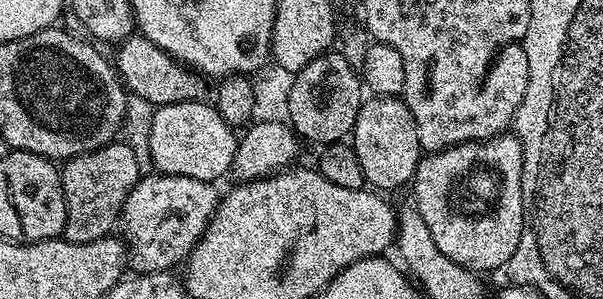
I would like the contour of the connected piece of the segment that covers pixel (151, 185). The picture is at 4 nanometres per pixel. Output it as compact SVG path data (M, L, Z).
M159 173L145 174L130 189L130 193L124 202L122 216L122 231L124 227L123 242L130 252L130 267L133 272L167 271L183 264L188 258L189 252L196 247L208 228L208 222L216 212L216 207L222 198L221 192L216 192L211 182L207 179L195 179L194 177L178 177L177 175L161 175Z

